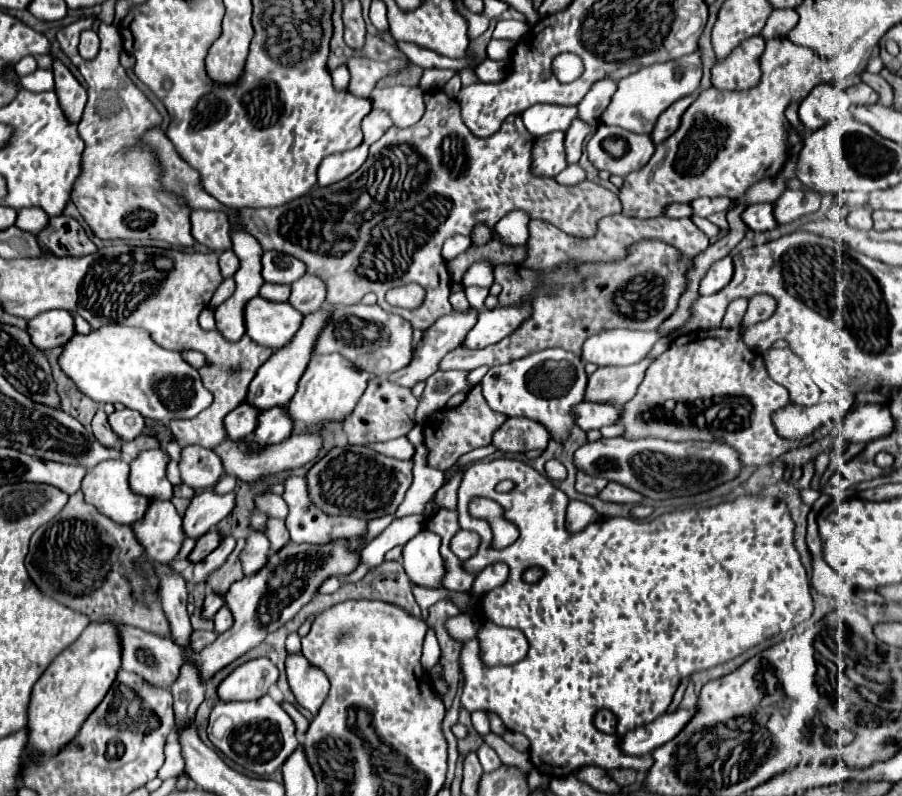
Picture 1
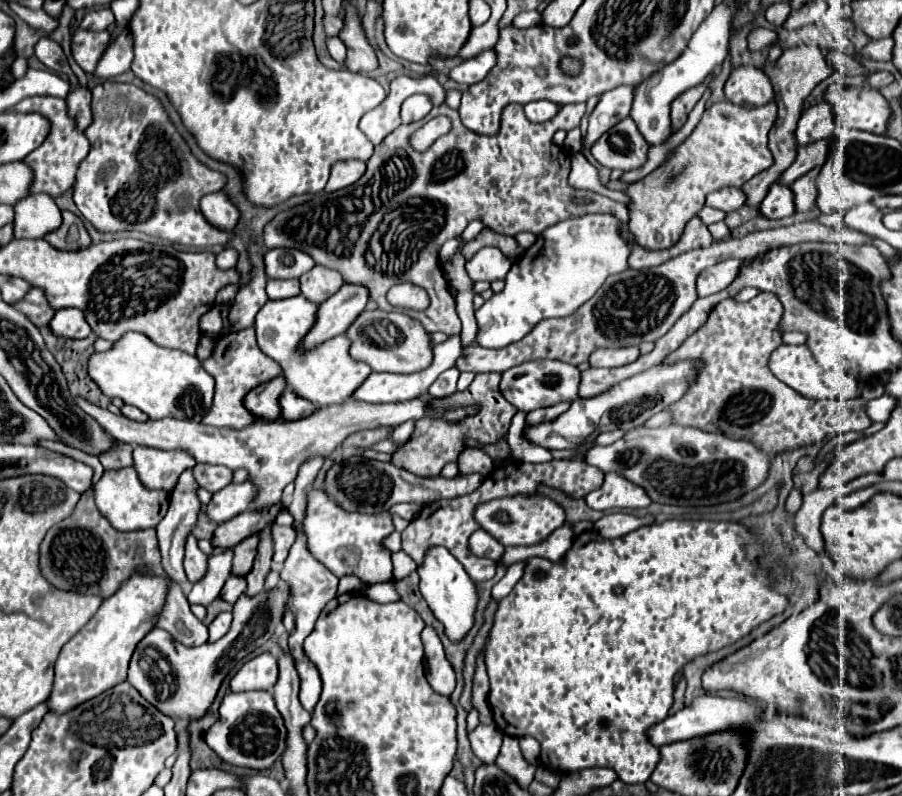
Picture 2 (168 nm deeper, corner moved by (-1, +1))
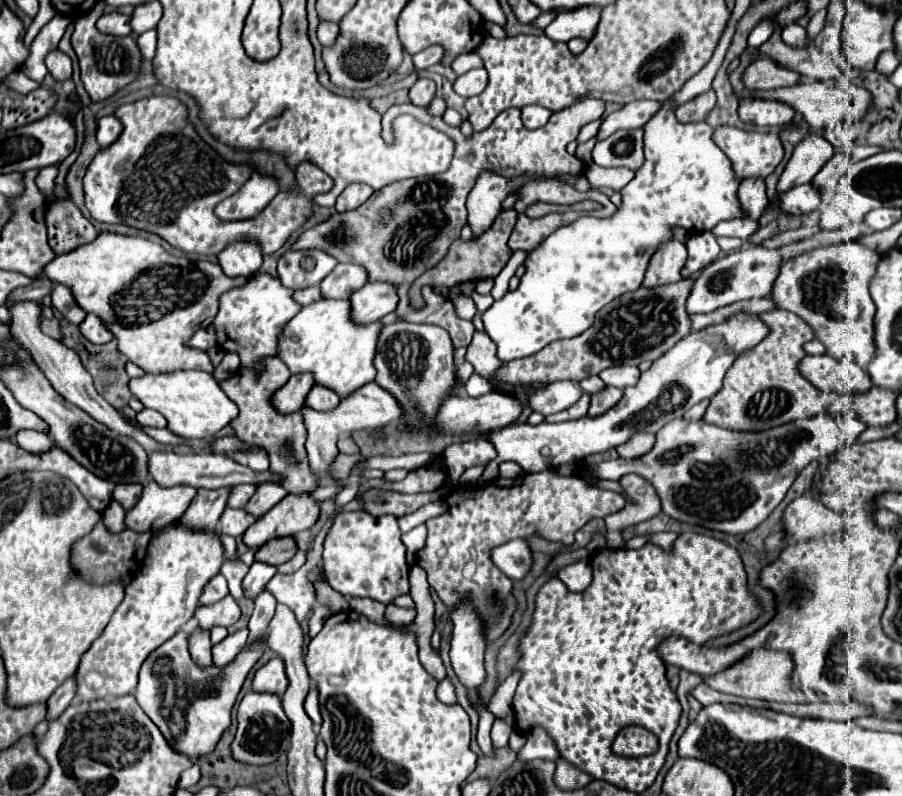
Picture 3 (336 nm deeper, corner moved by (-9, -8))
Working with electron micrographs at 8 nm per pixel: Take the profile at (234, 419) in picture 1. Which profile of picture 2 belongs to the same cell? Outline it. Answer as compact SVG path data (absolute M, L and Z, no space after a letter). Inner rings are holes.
M277 376L273 380L267 380L259 386L255 386L247 396L245 396L245 408L263 418L263 420L275 420L281 416L281 406L279 406L279 396L283 394L287 382L283 376Z

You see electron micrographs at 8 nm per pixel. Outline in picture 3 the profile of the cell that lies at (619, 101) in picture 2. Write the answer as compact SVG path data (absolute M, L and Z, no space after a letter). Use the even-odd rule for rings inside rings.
M631 101L631 103L623 105L621 109L613 111L601 123L599 133L597 133L597 141L607 139L609 135L613 135L619 129L637 129L637 127L643 127L657 109L659 109L659 103L655 103L655 101Z

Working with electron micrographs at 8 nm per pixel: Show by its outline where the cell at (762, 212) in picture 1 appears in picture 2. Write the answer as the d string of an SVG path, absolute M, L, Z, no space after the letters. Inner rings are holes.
M775 182L767 194L767 198L761 202L759 206L761 214L767 218L787 218L795 214L795 202L793 202L793 194L791 188L785 184Z

